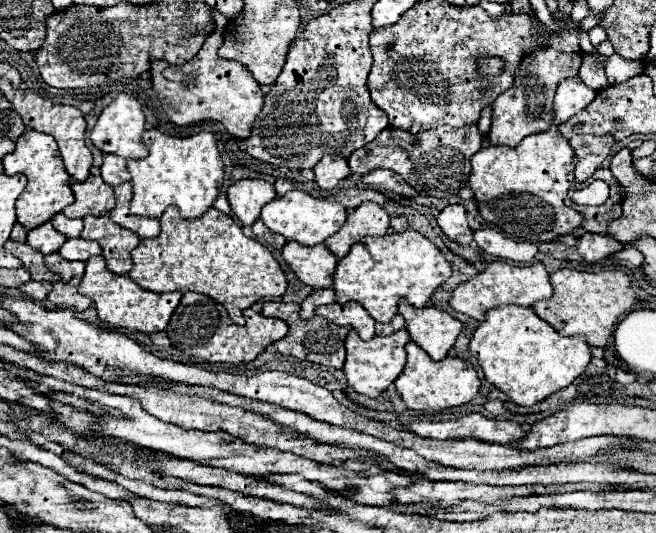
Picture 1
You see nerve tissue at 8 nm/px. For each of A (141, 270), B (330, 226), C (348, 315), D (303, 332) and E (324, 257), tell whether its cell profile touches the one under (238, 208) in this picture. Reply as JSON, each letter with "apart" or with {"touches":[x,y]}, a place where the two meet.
{"A":{"touches":[236,220]},"B":{"touches":[265,205]},"C":"apart","D":"apart","E":"apart"}

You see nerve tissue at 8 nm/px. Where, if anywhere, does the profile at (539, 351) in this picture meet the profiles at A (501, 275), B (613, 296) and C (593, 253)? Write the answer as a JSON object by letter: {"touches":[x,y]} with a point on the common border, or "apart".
{"A":{"touches":[503,305]},"B":{"touches":[557,331]},"C":"apart"}

